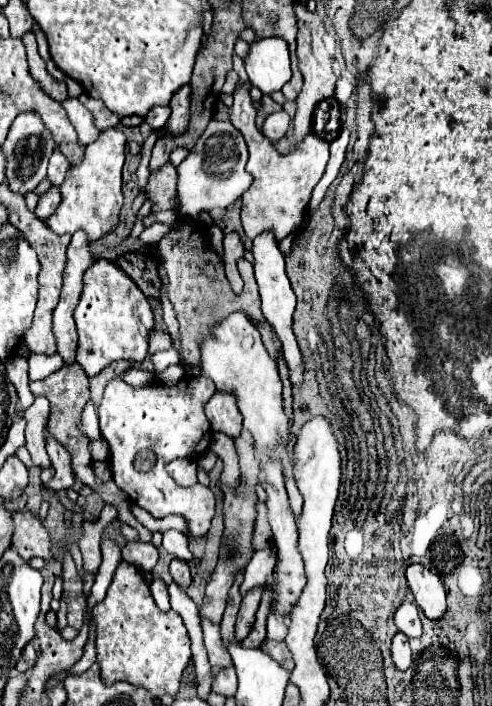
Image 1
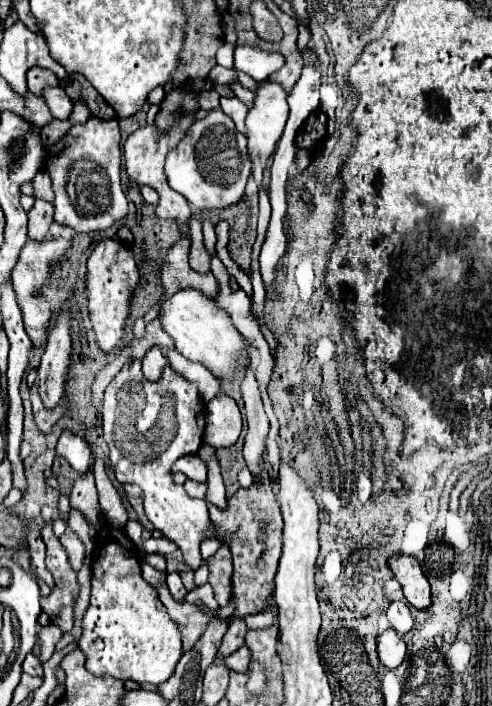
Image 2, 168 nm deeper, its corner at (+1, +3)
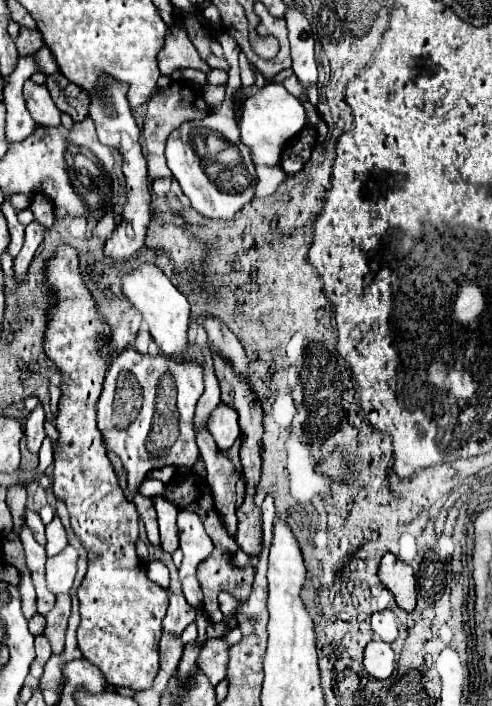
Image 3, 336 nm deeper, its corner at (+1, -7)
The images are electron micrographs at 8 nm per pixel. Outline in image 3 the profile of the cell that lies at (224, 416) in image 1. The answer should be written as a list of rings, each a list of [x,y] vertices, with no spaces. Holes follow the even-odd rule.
[[[220,402],[218,408],[210,414],[208,432],[212,434],[218,450],[222,450],[222,452],[228,450],[234,444],[234,440],[240,436],[238,414],[230,406]]]

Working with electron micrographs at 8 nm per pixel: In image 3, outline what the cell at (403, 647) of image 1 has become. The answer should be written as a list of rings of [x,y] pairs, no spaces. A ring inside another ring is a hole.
[[[372,640],[366,646],[364,668],[370,676],[374,676],[376,680],[386,680],[392,676],[394,666],[396,666],[396,660],[394,660],[394,650],[390,644],[382,640]]]

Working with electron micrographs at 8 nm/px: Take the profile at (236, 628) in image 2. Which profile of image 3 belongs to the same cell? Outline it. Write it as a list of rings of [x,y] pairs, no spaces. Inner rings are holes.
[[[214,638],[204,644],[198,656],[198,668],[210,678],[214,686],[226,678],[228,650],[230,650],[230,644],[224,638]]]

